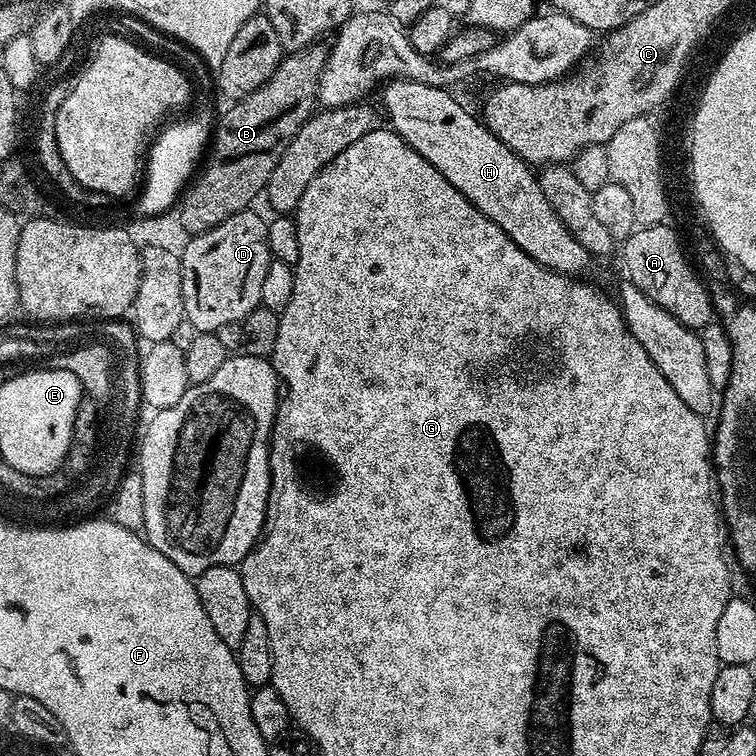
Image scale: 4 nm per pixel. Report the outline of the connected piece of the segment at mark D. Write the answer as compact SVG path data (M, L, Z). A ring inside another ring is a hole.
M252 211L230 214L230 218L218 222L218 226L195 233L184 252L180 254L184 319L194 322L197 332L216 332L218 326L227 326L230 322L242 322L255 308L261 307L262 281L270 259L268 225L265 217L262 218Z

